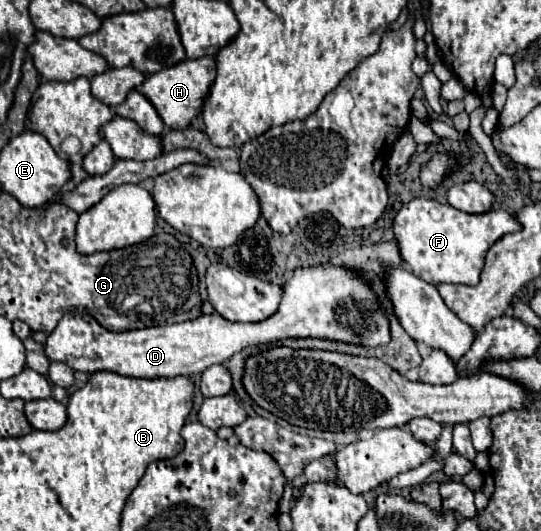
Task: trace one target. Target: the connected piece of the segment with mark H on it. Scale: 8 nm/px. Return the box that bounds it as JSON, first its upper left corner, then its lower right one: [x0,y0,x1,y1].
[136,57,216,129]

